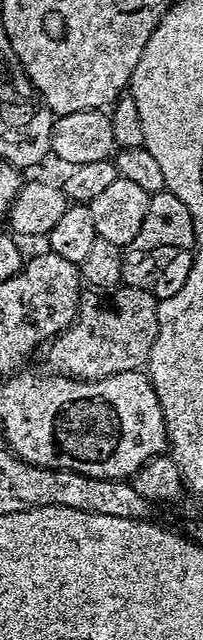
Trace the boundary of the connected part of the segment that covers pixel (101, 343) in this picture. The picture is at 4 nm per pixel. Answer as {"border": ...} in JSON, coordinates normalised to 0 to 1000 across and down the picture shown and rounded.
{"border":[[[635,445],[576,450],[547,464],[552,472],[537,477],[493,477],[473,464],[399,463],[394,488],[374,491],[350,508],[232,534],[236,570],[261,584],[365,589],[384,595],[478,595],[542,586],[581,586],[601,580],[704,578],[724,572],[739,542],[759,542],[759,530],[778,530],[788,470],[759,461],[739,461],[739,455],[700,455]]]}

